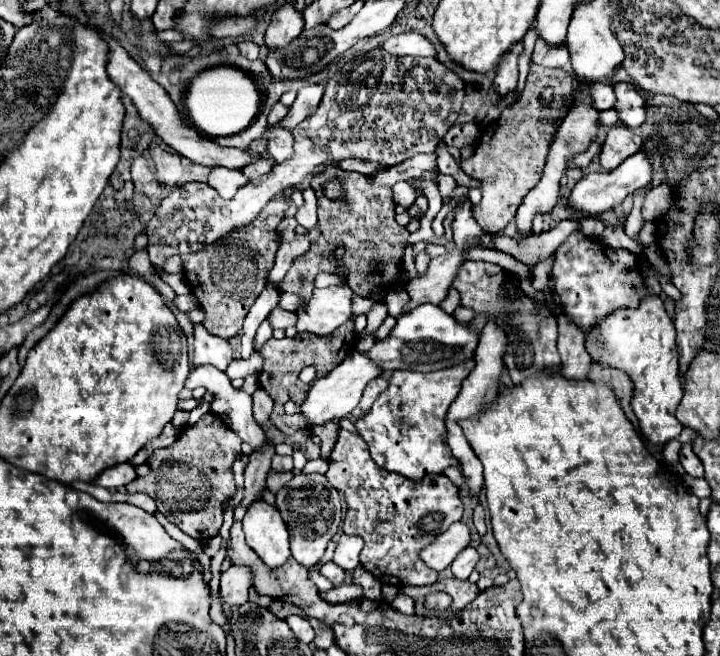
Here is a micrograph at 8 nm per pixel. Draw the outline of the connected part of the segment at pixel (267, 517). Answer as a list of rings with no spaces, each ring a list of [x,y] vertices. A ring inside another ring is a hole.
[[[263,499],[255,501],[243,517],[243,531],[247,545],[265,565],[281,567],[291,557],[289,531],[275,505],[269,505]]]

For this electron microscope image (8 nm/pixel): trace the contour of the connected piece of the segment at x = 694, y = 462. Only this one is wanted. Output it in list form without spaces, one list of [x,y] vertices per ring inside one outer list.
[[[683,443],[683,445],[681,445],[679,457],[681,457],[683,469],[685,469],[689,475],[693,475],[693,477],[703,477],[703,465],[701,465],[699,457],[693,453],[693,445],[691,445],[691,443]]]

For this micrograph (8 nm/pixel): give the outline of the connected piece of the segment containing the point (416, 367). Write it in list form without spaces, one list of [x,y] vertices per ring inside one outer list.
[[[425,303],[401,315],[389,337],[377,341],[365,355],[383,367],[383,371],[409,369],[409,371],[439,371],[469,361],[475,355],[479,333],[471,325],[459,323],[453,315],[445,313],[439,305]]]

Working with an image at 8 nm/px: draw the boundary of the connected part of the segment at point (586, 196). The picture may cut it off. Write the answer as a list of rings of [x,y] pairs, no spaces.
[[[635,153],[633,157],[625,159],[625,163],[621,163],[621,167],[617,167],[613,171],[585,175],[573,187],[571,195],[567,197],[567,209],[577,211],[581,217],[595,217],[595,215],[603,213],[603,211],[609,211],[609,209],[621,205],[627,195],[647,187],[649,181],[651,181],[651,163],[649,163],[649,159],[645,159],[645,155]]]

